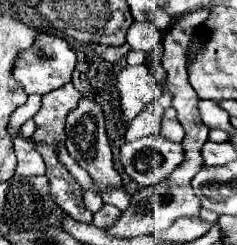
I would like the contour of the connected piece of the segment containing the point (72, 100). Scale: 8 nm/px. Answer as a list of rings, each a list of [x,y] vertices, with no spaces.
[[[69,82],[63,88],[57,88],[43,96],[41,110],[33,116],[37,130],[33,132],[35,142],[47,142],[49,146],[57,148],[65,142],[65,116],[77,106],[81,94]]]

